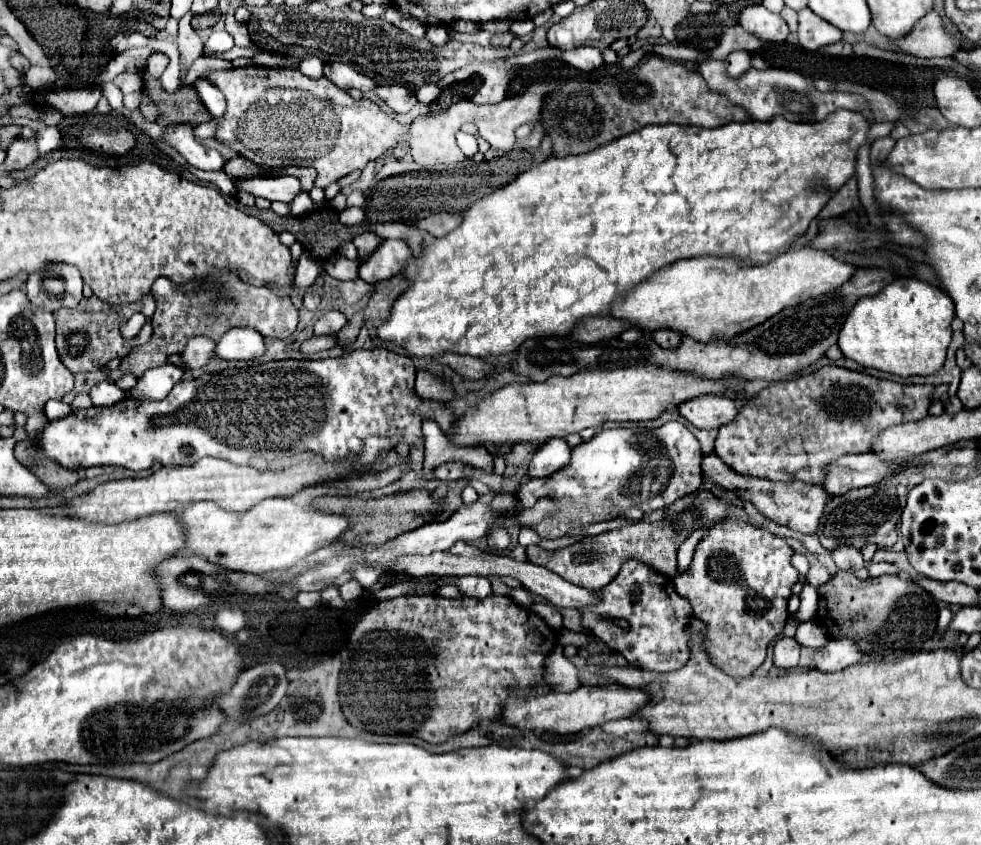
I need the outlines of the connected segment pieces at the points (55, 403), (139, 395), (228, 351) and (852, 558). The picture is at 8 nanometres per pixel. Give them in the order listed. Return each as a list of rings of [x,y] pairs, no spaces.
[[[49,400],[44,407],[45,415],[49,421],[58,420],[71,413],[69,405],[59,400]]]
[[[163,364],[157,368],[149,368],[141,378],[137,378],[137,384],[127,390],[129,398],[137,400],[163,400],[175,382],[179,382],[183,376],[183,370],[173,364]]]
[[[251,328],[229,330],[215,348],[215,356],[223,360],[255,360],[265,354],[265,338]]]
[[[837,546],[837,548],[833,548],[831,558],[841,570],[859,570],[859,568],[867,566],[861,552],[857,548],[853,548],[853,546]]]

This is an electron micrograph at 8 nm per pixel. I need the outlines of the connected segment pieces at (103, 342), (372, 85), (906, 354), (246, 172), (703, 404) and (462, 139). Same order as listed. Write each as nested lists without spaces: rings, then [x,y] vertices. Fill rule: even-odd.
[[[93,296],[93,298],[81,300],[81,304],[75,310],[59,310],[59,312],[55,312],[55,320],[57,320],[57,352],[59,352],[61,362],[73,374],[93,372],[93,370],[101,370],[113,358],[123,358],[133,346],[147,342],[149,336],[151,336],[151,326],[149,324],[145,324],[141,328],[139,336],[135,336],[133,340],[125,340],[119,334],[121,324],[125,324],[127,318],[131,318],[135,312],[143,312],[147,318],[151,318],[153,312],[155,312],[155,300],[151,296],[145,296],[143,300],[139,300],[135,304],[109,306],[107,302]]]
[[[341,62],[325,64],[325,76],[345,92],[349,88],[357,88],[361,92],[371,92],[371,90],[377,88],[377,82],[373,78],[369,78],[365,74],[359,74],[357,70],[353,70],[347,64],[341,64]]]
[[[897,278],[891,284],[887,284],[877,296],[861,298],[853,306],[851,314],[847,316],[841,328],[839,348],[845,358],[851,358],[865,368],[877,368],[897,376],[929,376],[935,374],[945,362],[945,354],[951,342],[953,318],[955,318],[953,300],[949,298],[947,292],[917,278]]]
[[[237,156],[237,158],[231,158],[225,162],[223,170],[231,176],[231,178],[241,178],[241,176],[255,176],[255,174],[263,174],[263,168],[253,164],[251,160],[243,158],[243,156]]]
[[[699,396],[679,404],[679,412],[695,428],[717,430],[725,424],[731,424],[739,410],[735,406],[735,400],[727,396]]]
[[[459,132],[459,134],[457,134],[457,144],[459,144],[461,152],[465,154],[465,158],[473,158],[473,156],[477,154],[475,138],[471,138],[471,134],[467,134],[467,132]]]

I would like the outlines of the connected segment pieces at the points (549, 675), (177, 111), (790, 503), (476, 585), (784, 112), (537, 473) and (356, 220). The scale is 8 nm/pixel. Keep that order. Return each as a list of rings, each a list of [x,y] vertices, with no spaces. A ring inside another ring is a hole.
[[[555,646],[553,652],[547,656],[547,662],[545,662],[545,682],[551,686],[551,692],[573,692],[573,690],[579,688],[577,668],[563,656],[561,646]]]
[[[143,76],[145,90],[149,92],[149,98],[159,106],[159,124],[201,124],[211,120],[213,116],[199,100],[197,90],[191,84],[181,86],[177,92],[169,94],[163,90],[159,78]]]
[[[715,454],[703,456],[703,460],[701,460],[701,474],[703,474],[703,478],[719,484],[721,488],[725,488],[729,492],[735,492],[741,500],[745,498],[745,500],[753,502],[753,506],[763,516],[767,516],[769,520],[773,520],[773,522],[777,522],[781,526],[787,526],[787,528],[791,528],[795,532],[803,532],[803,534],[815,534],[817,522],[819,522],[819,518],[823,514],[823,508],[825,508],[825,502],[829,500],[829,494],[821,486],[817,486],[817,484],[775,482],[760,478],[747,478],[747,476],[735,474]]]
[[[483,576],[451,578],[449,584],[459,586],[459,592],[461,592],[463,596],[471,596],[471,598],[487,598],[487,596],[493,594],[493,592],[491,592],[491,584],[489,584],[489,580],[483,578]]]
[[[709,60],[709,62],[699,64],[699,72],[713,92],[725,94],[731,104],[741,106],[755,120],[771,120],[773,116],[779,114],[791,122],[819,122],[839,108],[863,112],[867,116],[867,120],[871,120],[871,114],[867,114],[867,104],[857,94],[819,92],[813,88],[813,84],[805,76],[801,76],[799,72],[793,72],[793,70],[781,70],[781,68],[755,70],[755,68],[749,68],[743,76],[731,78],[725,70],[725,62]]]
[[[551,438],[549,442],[541,444],[533,458],[529,460],[527,474],[531,478],[545,478],[555,470],[561,470],[571,460],[571,448],[563,438]]]
[[[349,207],[339,213],[339,221],[344,225],[367,224],[367,218],[360,207]]]

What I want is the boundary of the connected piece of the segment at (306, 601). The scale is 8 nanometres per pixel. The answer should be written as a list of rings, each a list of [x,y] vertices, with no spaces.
[[[303,592],[303,594],[297,594],[295,600],[303,608],[313,608],[313,606],[317,606],[321,602],[321,594],[319,592]]]

